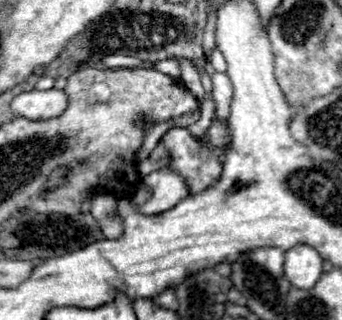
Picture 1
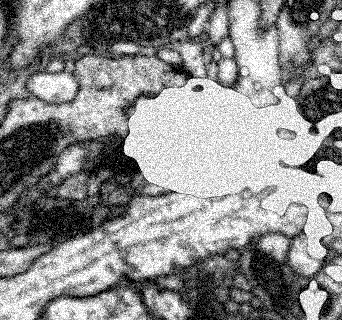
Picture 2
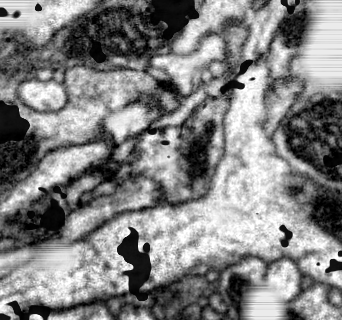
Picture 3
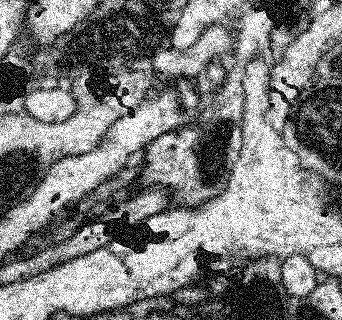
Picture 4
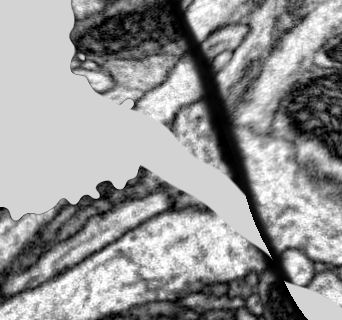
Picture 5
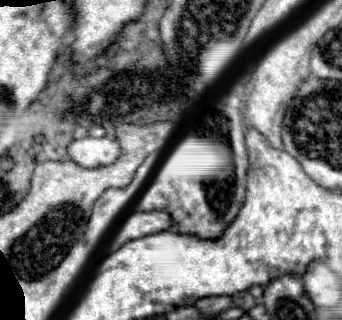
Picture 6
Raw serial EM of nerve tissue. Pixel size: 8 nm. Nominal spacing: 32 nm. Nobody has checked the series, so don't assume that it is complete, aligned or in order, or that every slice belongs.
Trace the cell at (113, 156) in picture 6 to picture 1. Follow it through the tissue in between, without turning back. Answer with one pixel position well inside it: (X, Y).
(36, 105)

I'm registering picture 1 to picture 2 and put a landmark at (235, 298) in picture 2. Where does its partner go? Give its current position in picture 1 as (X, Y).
(229, 314)

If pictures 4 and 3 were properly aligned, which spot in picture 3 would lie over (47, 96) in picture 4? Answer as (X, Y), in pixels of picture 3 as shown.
(43, 86)

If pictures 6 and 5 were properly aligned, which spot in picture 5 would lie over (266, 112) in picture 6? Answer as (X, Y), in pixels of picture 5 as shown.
(257, 104)

